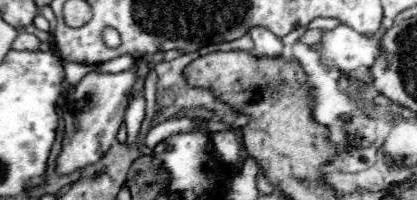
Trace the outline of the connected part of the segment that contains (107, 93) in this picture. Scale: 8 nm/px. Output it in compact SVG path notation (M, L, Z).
M125 70L119 74L89 72L77 84L75 92L69 94L67 104L63 108L65 140L63 140L63 150L59 154L59 160L57 160L59 174L71 174L79 168L95 164L111 148L111 144L117 138L117 130L123 122L123 114L125 114L133 84L135 84L133 70Z

